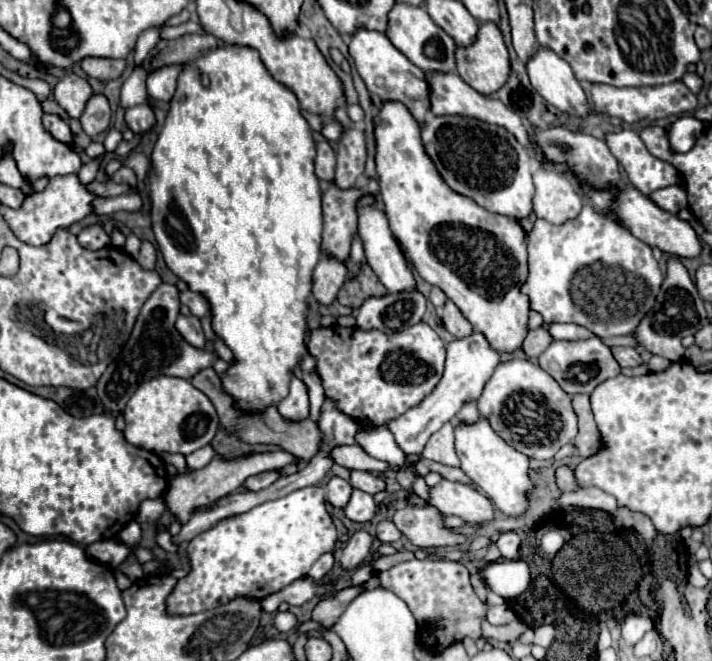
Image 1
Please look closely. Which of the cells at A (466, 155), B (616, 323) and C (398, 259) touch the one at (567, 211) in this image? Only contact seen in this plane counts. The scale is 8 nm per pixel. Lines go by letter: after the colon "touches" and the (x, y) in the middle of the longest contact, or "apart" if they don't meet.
A: touches (534, 190)
B: touches (564, 222)
C: apart

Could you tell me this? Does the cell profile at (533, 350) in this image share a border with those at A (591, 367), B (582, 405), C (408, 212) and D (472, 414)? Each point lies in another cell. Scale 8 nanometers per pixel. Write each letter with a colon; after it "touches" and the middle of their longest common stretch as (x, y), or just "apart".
A: touches (545, 349)
B: apart
C: touches (523, 340)
D: apart

